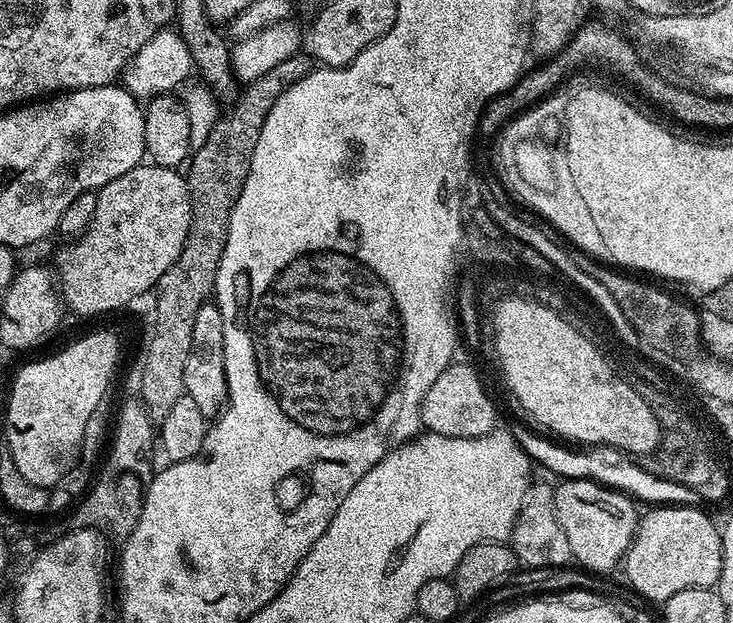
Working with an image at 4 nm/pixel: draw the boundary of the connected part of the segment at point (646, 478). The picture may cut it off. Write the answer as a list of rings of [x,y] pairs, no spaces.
[[[518,424],[510,430],[529,459],[544,466],[548,471],[560,476],[561,479],[588,479],[602,484],[604,487],[615,488],[635,499],[642,499],[656,506],[696,506],[701,503],[699,494],[689,486],[680,482],[662,479],[625,457],[619,449],[580,450],[576,452],[546,439]]]

